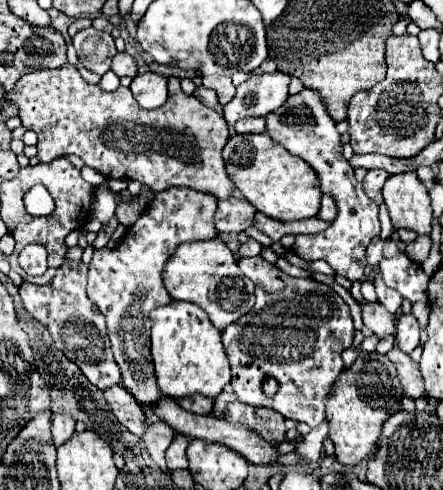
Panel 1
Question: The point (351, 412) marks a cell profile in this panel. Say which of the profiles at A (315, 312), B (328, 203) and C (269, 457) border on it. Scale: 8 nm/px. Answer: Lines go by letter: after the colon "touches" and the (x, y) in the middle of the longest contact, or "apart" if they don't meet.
A: touches (329, 393)
B: apart
C: apart

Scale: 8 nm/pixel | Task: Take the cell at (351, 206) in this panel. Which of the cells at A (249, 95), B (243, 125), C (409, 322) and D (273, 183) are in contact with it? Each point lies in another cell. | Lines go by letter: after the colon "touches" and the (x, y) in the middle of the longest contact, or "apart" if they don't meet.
A: touches (277, 107)
B: touches (265, 124)
C: apart
D: touches (299, 156)

